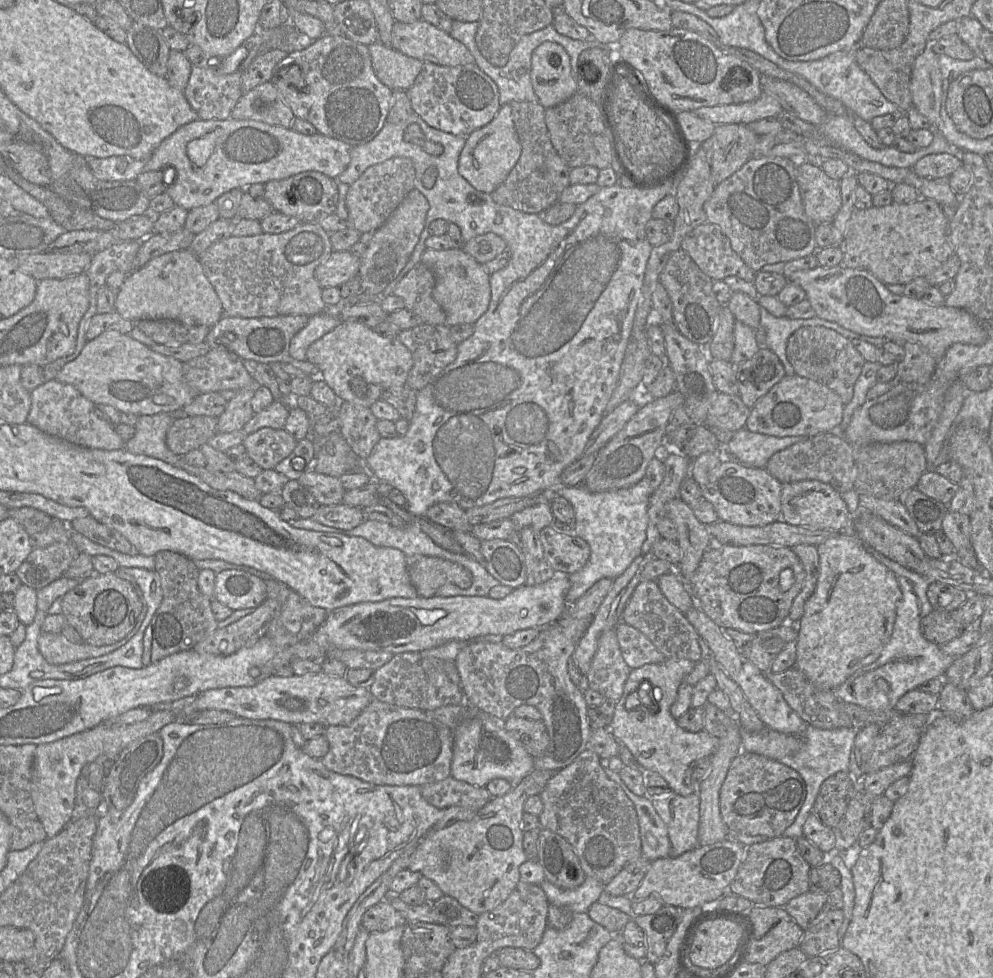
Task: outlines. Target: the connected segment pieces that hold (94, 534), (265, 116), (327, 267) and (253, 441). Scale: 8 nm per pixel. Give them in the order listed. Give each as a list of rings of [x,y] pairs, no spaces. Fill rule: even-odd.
[[[91,515],[73,520],[69,526],[72,532],[78,532],[102,546],[123,554],[136,553],[131,543],[121,533],[98,522]]]
[[[268,81],[244,93],[233,108],[230,118],[256,120],[289,128],[295,115],[275,85]]]
[[[332,251],[329,257],[315,269],[315,278],[322,288],[340,287],[358,275],[360,259],[350,251]]]
[[[263,427],[247,434],[242,442],[249,458],[263,470],[273,469],[291,454],[297,440],[284,428]]]

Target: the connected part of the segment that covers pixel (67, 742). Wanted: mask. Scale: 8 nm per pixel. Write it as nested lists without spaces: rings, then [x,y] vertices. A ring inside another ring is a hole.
[[[154,711],[147,719],[130,725],[99,725],[87,731],[38,745],[32,765],[31,797],[47,838],[58,834],[72,818],[76,804],[76,782],[82,768],[90,762],[112,763],[130,743],[177,720],[171,711]]]

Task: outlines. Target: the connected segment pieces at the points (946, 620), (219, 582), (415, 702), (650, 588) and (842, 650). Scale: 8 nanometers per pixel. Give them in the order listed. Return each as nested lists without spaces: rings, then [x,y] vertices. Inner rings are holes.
[[[933,610],[921,620],[921,633],[931,643],[942,646],[958,637],[966,627],[954,619],[952,612]]]
[[[226,569],[215,578],[213,599],[234,610],[256,609],[267,598],[263,579],[244,570]]]
[[[405,652],[394,655],[382,667],[374,671],[375,680],[369,688],[373,699],[406,708],[431,711],[447,705],[462,704],[465,701],[460,683],[453,682],[444,670],[444,660],[423,656],[420,652]]]
[[[655,580],[641,581],[637,585],[621,620],[647,636],[666,659],[688,659],[697,663],[702,658],[698,633],[686,616],[665,598]]]
[[[852,520],[849,523],[848,529],[837,532],[832,537],[828,538],[817,546],[819,557],[820,572],[813,594],[808,598],[804,605],[804,612],[797,624],[798,638],[796,640],[796,662],[795,666],[806,676],[806,678],[816,687],[821,689],[834,690],[843,684],[857,670],[875,662],[893,632],[893,626],[896,617],[897,604],[902,598],[902,591],[899,587],[895,575],[882,563],[880,563],[867,549],[856,536],[852,526]]]

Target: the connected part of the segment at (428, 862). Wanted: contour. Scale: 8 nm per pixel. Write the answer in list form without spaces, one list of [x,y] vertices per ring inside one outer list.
[[[534,769],[517,786],[505,795],[491,798],[471,820],[462,820],[439,830],[429,830],[411,853],[408,869],[420,872],[435,882],[445,895],[458,900],[464,907],[480,915],[501,904],[520,881],[520,865],[527,860],[523,849],[522,816],[525,801],[539,795],[556,773],[552,770]]]

